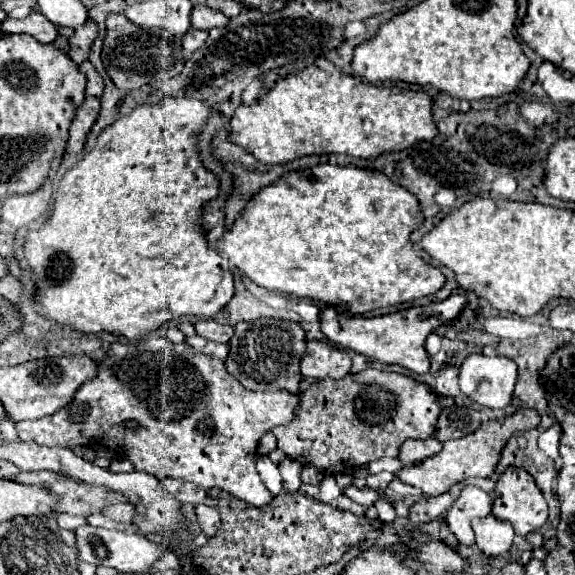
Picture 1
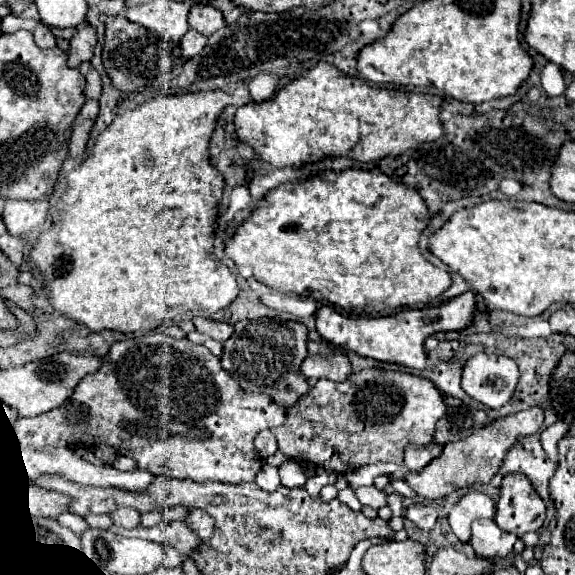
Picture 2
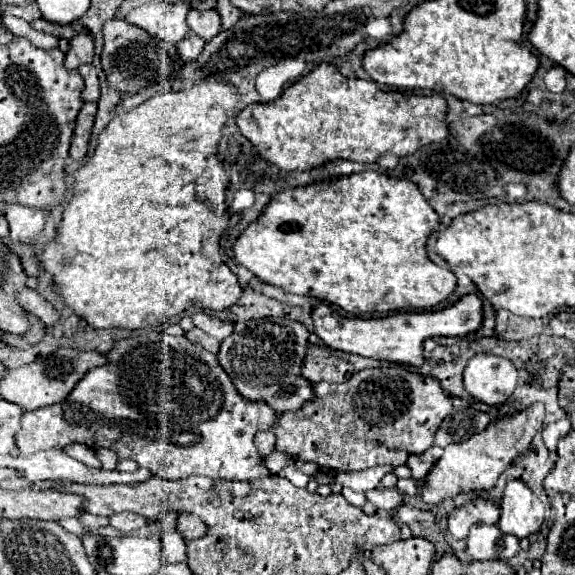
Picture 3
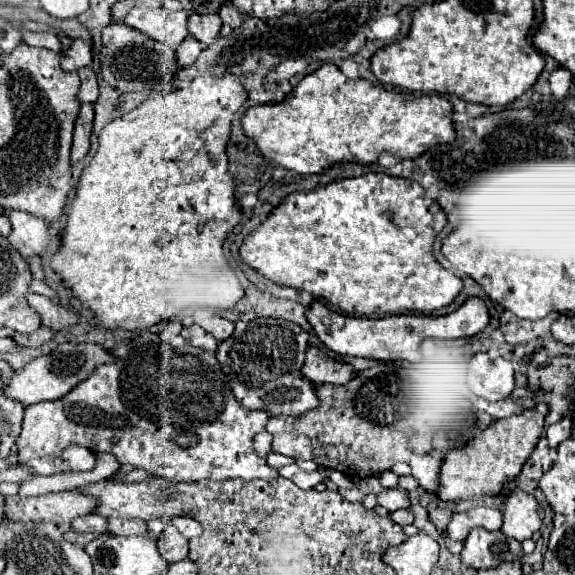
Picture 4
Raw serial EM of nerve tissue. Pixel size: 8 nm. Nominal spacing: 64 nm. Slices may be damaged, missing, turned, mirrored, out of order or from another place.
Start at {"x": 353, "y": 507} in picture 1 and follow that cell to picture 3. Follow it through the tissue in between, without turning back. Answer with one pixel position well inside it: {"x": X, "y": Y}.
{"x": 353, "y": 498}

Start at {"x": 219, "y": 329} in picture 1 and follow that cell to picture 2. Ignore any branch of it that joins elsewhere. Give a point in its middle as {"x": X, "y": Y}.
{"x": 221, "y": 332}

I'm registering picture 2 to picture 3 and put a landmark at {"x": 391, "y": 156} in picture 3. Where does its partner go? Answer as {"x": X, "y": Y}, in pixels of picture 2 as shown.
{"x": 391, "y": 156}

